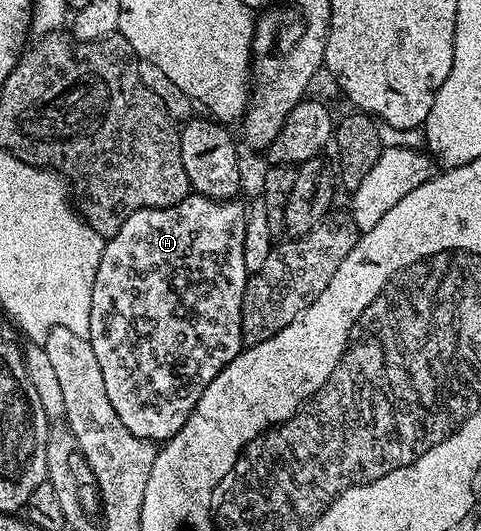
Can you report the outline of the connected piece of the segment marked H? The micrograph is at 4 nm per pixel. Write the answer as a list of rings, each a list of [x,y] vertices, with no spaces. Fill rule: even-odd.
[[[192,193],[176,206],[133,212],[133,216],[129,216],[129,220],[121,224],[121,228],[113,237],[106,239],[103,255],[97,268],[97,276],[93,280],[93,296],[89,308],[89,341],[93,348],[93,356],[97,356],[97,364],[101,368],[109,404],[113,404],[113,412],[117,412],[121,424],[125,424],[125,428],[129,428],[133,436],[145,438],[148,442],[156,444],[166,442],[182,428],[185,420],[189,420],[205,388],[209,388],[209,384],[213,384],[216,376],[245,349],[241,332],[241,308],[249,277],[245,268],[246,223],[247,206],[239,203],[239,200],[216,200]]]

